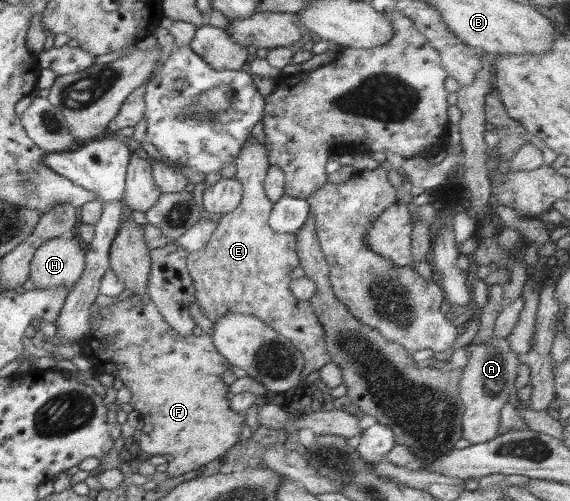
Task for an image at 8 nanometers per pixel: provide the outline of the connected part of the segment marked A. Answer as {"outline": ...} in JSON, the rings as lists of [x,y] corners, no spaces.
{"outline":[[[493,334],[488,341],[481,344],[467,345],[469,364],[462,368],[460,375],[460,398],[466,411],[462,417],[462,437],[471,444],[489,442],[498,436],[500,411],[509,403],[511,393],[515,392],[515,377],[520,364],[520,354],[509,348],[505,337]]]}

